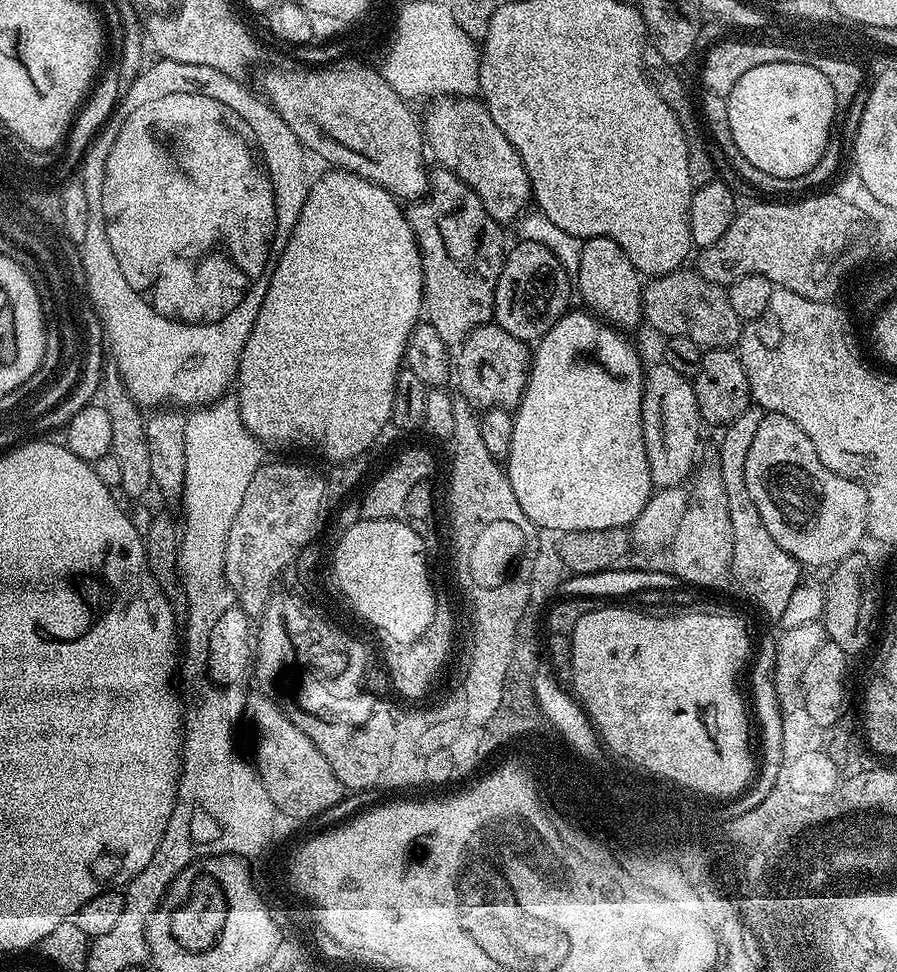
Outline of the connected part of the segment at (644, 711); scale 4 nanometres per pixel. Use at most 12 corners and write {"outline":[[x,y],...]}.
{"outline":[[599,606],[570,683],[603,747],[705,792],[754,776],[720,612]]}

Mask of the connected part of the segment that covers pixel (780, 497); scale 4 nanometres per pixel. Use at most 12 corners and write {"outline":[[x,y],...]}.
{"outline":[[765,414],[746,490],[770,538],[824,569],[865,539],[864,485]]}

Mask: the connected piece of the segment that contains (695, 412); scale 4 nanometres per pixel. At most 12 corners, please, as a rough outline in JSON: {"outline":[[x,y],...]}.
{"outline":[[644,373],[640,425],[653,485],[693,475],[702,429],[691,379]]}

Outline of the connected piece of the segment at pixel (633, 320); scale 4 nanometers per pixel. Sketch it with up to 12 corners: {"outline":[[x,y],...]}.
{"outline":[[605,236],[580,245],[578,296],[614,328],[641,327],[642,277]]}

